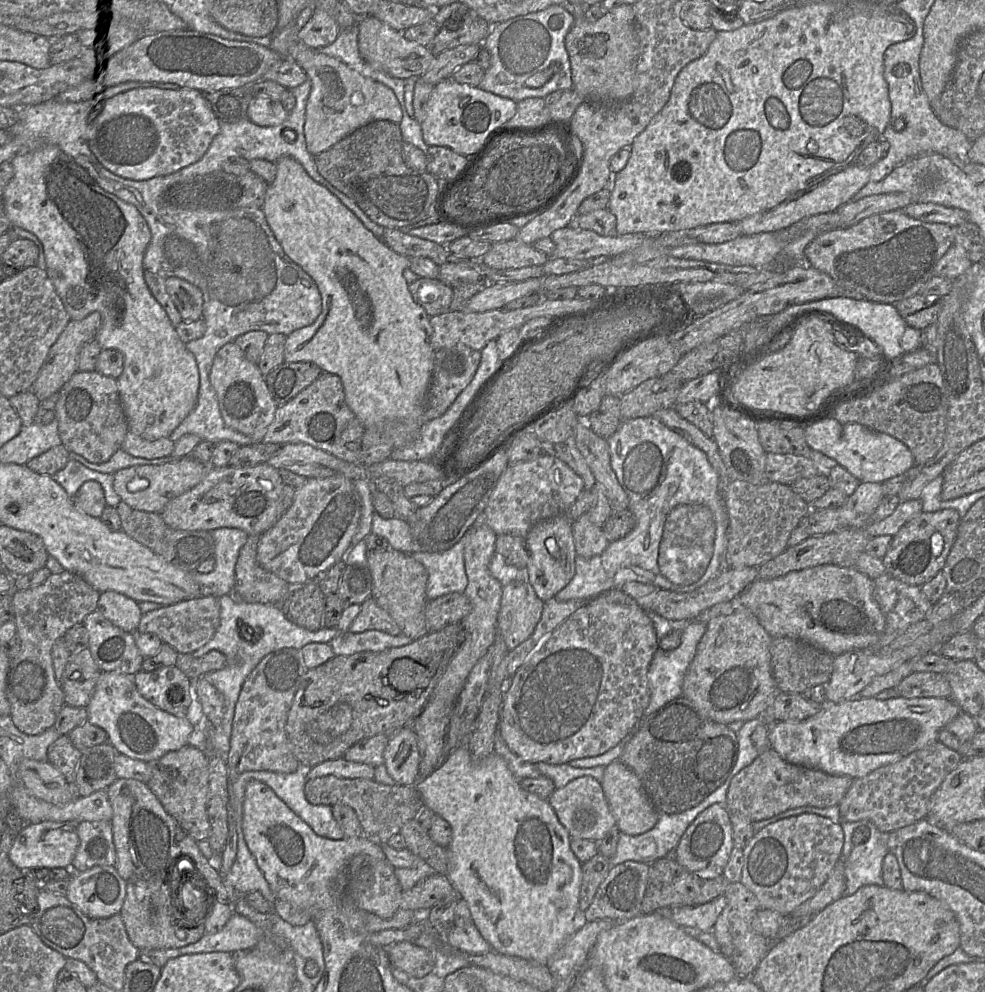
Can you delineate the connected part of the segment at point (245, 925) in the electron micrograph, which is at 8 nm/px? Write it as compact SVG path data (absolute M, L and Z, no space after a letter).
M233 913L225 926L215 934L207 934L197 942L179 948L180 955L228 952L238 953L255 948L264 930L247 918Z

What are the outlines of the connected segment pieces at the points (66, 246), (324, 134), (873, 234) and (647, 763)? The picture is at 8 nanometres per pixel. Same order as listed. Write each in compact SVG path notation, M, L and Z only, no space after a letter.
M44 145L24 153L16 154L10 160L13 176L4 187L1 195L4 211L11 227L20 227L32 232L41 241L46 257L46 273L56 293L60 297L70 319L81 320L91 312L99 312L102 323L95 335L95 339L102 349L115 349L123 354L123 371L117 379L118 389L124 414L127 419L128 431L131 431L146 440L156 440L170 437L171 433L195 408L199 391L199 370L194 355L186 348L186 344L179 338L175 326L169 320L165 310L151 294L145 280L143 258L151 240L151 231L147 222L137 208L114 194L102 189L94 179L73 159L55 145Z
M301 40L291 45L289 58L307 74L311 91L306 104L304 137L306 148L316 156L358 128L377 120L399 124L403 113L393 90L386 85L366 77L344 62L306 46Z
M903 209L867 217L855 225L818 235L804 251L804 263L828 274L839 287L858 292L871 302L895 304L917 294L931 277L936 263L954 243L953 227L909 217Z
M680 696L651 714L625 745L619 760L638 777L659 814L676 814L693 808L719 788L738 756L737 734L728 725L705 717Z

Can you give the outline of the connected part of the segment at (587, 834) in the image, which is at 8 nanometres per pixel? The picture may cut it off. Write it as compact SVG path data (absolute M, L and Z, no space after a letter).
M581 777L570 781L564 787L555 789L547 800L571 839L598 842L609 830L616 827L616 820L605 798L602 786L592 777Z

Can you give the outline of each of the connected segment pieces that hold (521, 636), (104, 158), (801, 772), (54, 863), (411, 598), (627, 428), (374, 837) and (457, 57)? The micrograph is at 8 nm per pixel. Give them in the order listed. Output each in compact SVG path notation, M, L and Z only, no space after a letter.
M527 579L503 586L497 633L509 650L531 636L541 618L543 605L544 601L536 595Z
M138 88L107 103L103 114L89 123L87 141L94 156L112 173L131 180L148 180L198 162L219 130L220 121L201 92Z
M769 748L734 776L724 806L729 812L741 813L750 821L758 822L798 807L827 808L839 805L852 782L850 776L830 775L789 763Z
M54 821L24 824L9 850L11 863L20 870L70 868L80 842L76 824Z
M391 548L368 551L367 562L372 576L371 597L391 615L402 634L415 640L429 633L425 620L425 608L428 602L426 568L410 554Z
M652 416L622 421L607 442L611 467L629 498L628 509L634 514L636 525L625 537L609 542L599 555L584 558L576 554L575 574L555 598L559 601L589 601L631 581L650 584L657 589L690 592L716 576L722 569L727 548L728 514L718 473L706 454Z
M322 776L308 779L305 783L304 793L311 804L328 806L344 804L351 807L357 815L363 835L378 845L386 844L390 837L399 833L402 826L416 818L424 806L416 786L385 785L374 779Z
M467 44L445 50L436 57L432 67L417 79L436 85L465 63L471 62L481 47L482 44Z

